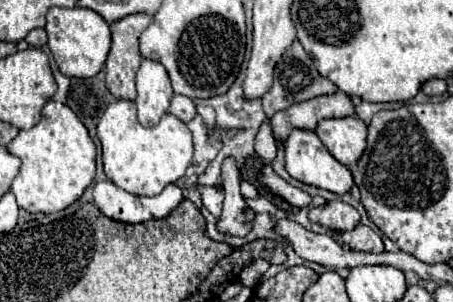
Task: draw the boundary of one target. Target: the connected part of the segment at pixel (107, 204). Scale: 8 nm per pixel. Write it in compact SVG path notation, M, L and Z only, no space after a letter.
M97 181L93 185L93 205L105 217L129 225L167 217L181 201L183 193L177 185L167 185L163 193L155 197L131 195L111 181Z

